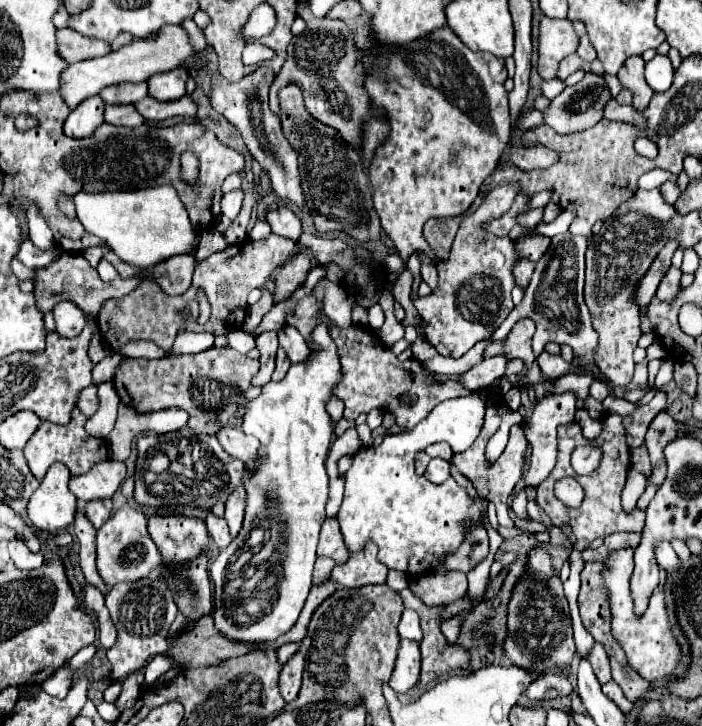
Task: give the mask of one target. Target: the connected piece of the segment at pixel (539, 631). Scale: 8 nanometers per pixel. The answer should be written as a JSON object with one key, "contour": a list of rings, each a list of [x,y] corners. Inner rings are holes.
{"contour":[[[542,547],[530,549],[524,573],[512,589],[508,603],[508,635],[504,641],[504,655],[516,667],[536,675],[570,667],[576,655],[568,599],[564,595],[562,581],[554,571],[552,555]]]}

